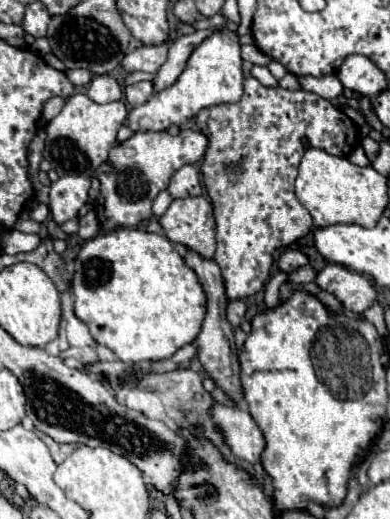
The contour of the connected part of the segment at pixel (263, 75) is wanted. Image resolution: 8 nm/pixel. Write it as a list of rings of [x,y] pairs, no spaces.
[[[255,65],[255,67],[251,69],[251,75],[253,75],[253,77],[255,77],[255,79],[257,79],[257,81],[259,81],[259,83],[261,83],[264,86],[274,88],[279,85],[278,80],[275,79],[275,77],[273,77],[273,75],[269,73],[269,71],[267,71],[267,67]]]

